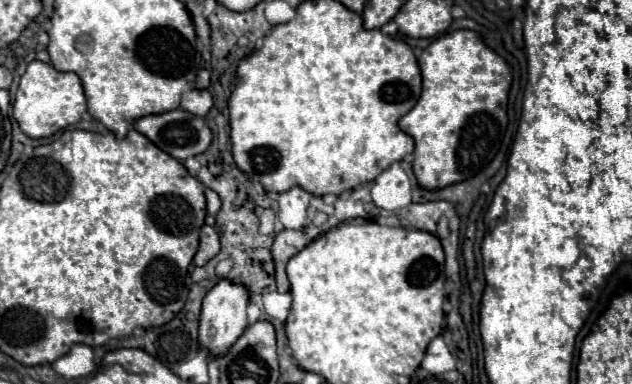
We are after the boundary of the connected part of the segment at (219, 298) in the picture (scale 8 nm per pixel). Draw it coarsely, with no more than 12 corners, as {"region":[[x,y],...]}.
{"region":[[220,279],[202,301],[200,347],[224,351],[248,325],[246,285]]}

